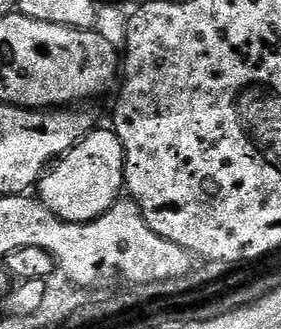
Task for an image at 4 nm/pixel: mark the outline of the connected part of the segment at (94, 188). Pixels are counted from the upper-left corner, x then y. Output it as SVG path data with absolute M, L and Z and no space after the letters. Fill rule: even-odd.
M97 126L61 156L38 181L38 199L59 220L81 224L97 220L121 199L124 187L124 151L111 127Z

